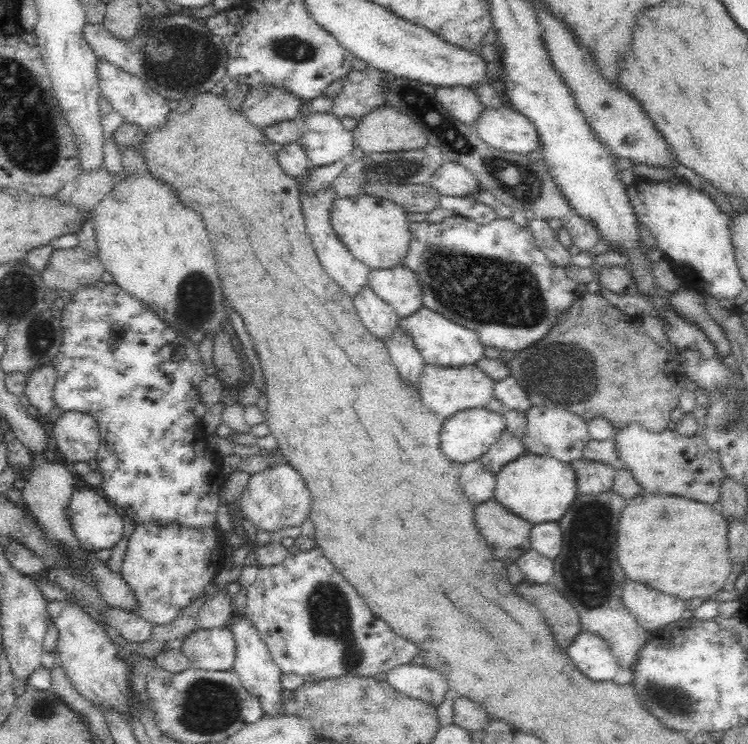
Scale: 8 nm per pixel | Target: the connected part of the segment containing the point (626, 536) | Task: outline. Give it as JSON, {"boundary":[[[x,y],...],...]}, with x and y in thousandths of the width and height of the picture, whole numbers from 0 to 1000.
{"boundary":[[[858,663],[838,672],[825,710],[825,745],[836,776],[858,784],[888,798],[922,808],[925,804],[951,804],[965,794],[979,758],[973,745],[969,694],[955,685],[953,679],[918,672],[914,668]]]}

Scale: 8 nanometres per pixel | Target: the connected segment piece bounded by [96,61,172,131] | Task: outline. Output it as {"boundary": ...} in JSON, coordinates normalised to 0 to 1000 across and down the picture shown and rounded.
{"boundary":[[[132,82],[128,86],[135,130],[143,136],[163,155],[168,165],[186,169],[191,176],[206,175],[222,164],[222,153],[230,144],[227,134],[206,122],[198,112],[166,94],[147,86],[144,82]]]}

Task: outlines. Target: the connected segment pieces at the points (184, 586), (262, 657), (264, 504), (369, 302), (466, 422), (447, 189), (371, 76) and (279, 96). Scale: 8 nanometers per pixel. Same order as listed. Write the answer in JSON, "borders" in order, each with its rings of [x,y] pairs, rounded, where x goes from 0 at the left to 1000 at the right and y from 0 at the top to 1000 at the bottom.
{"borders":[[[[182,703],[179,715],[170,723],[171,735],[164,750],[162,772],[179,793],[182,825],[201,836],[203,841],[227,839],[253,812],[273,797],[273,789],[299,765],[299,734],[293,724],[294,711],[290,707],[257,711],[235,703]]],[[[314,825],[305,836],[303,844],[307,845],[313,856],[313,890],[311,902],[318,906],[324,922],[342,935],[350,945],[350,956],[354,962],[372,964],[378,954],[378,938],[374,934],[374,898],[366,890],[357,866],[350,860],[349,852],[340,841],[340,837],[329,831],[328,827]]],[[[374,618],[334,638],[332,649],[318,669],[317,685],[332,696],[345,714],[362,715],[369,722],[372,715],[381,710],[404,707],[404,703],[413,696],[416,673],[414,660],[398,633]]],[[[493,384],[473,401],[472,409],[489,444],[495,444],[511,461],[533,440],[536,425],[497,392]]],[[[632,548],[616,551],[591,567],[588,581],[588,602],[599,618],[622,622],[640,616],[658,599],[672,578],[676,577],[674,560],[668,556],[648,551],[647,548]]],[[[594,216],[574,242],[587,262],[606,265],[611,270],[630,261],[640,250],[636,238],[612,218]]],[[[497,89],[484,95],[471,93],[459,103],[459,120],[447,132],[441,149],[452,159],[459,156],[479,159],[492,153],[503,142],[515,142],[513,105],[519,105],[519,98]]],[[[342,117],[333,120],[321,151],[337,169],[352,177],[357,169],[396,159],[404,141],[404,133],[380,120]]]]}

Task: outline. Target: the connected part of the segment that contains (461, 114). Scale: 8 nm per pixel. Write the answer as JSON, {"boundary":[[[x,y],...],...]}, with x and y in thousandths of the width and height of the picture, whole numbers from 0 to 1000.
{"boundary":[[[623,116],[584,117],[583,134],[591,138],[604,156],[615,160],[631,173],[634,173],[639,153],[647,148],[647,142],[639,136],[639,128]]]}

